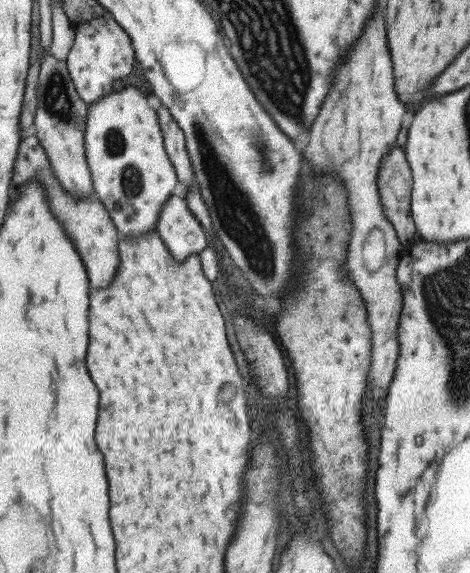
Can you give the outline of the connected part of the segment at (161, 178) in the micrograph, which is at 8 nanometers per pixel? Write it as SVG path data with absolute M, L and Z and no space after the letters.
M131 85L113 90L86 107L83 145L92 188L119 235L155 231L161 205L169 194L178 192L176 173L162 140L156 112Z

